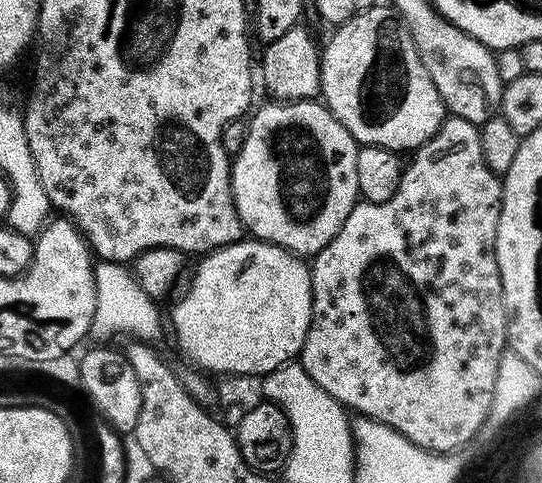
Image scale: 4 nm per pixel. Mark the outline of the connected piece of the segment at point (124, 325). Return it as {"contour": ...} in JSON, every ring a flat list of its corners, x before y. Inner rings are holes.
{"contour":[[99,262,94,269,96,285,96,313,94,314,93,338,110,341,113,335,131,335,134,341,154,341,158,330,164,327,164,319,158,316,159,305,144,291,133,274,121,263]]}

